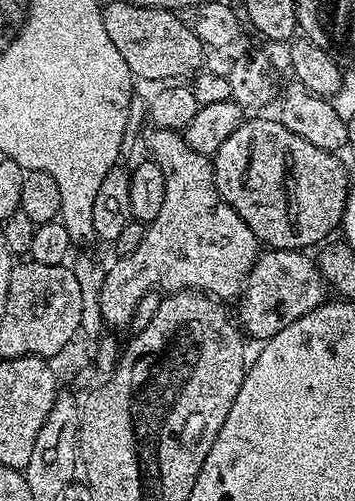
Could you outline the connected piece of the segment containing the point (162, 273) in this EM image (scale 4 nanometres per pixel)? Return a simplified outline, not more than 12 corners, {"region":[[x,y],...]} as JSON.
{"region":[[151,127],[161,213],[106,268],[123,327],[150,291],[238,300],[261,254],[215,164]]}

